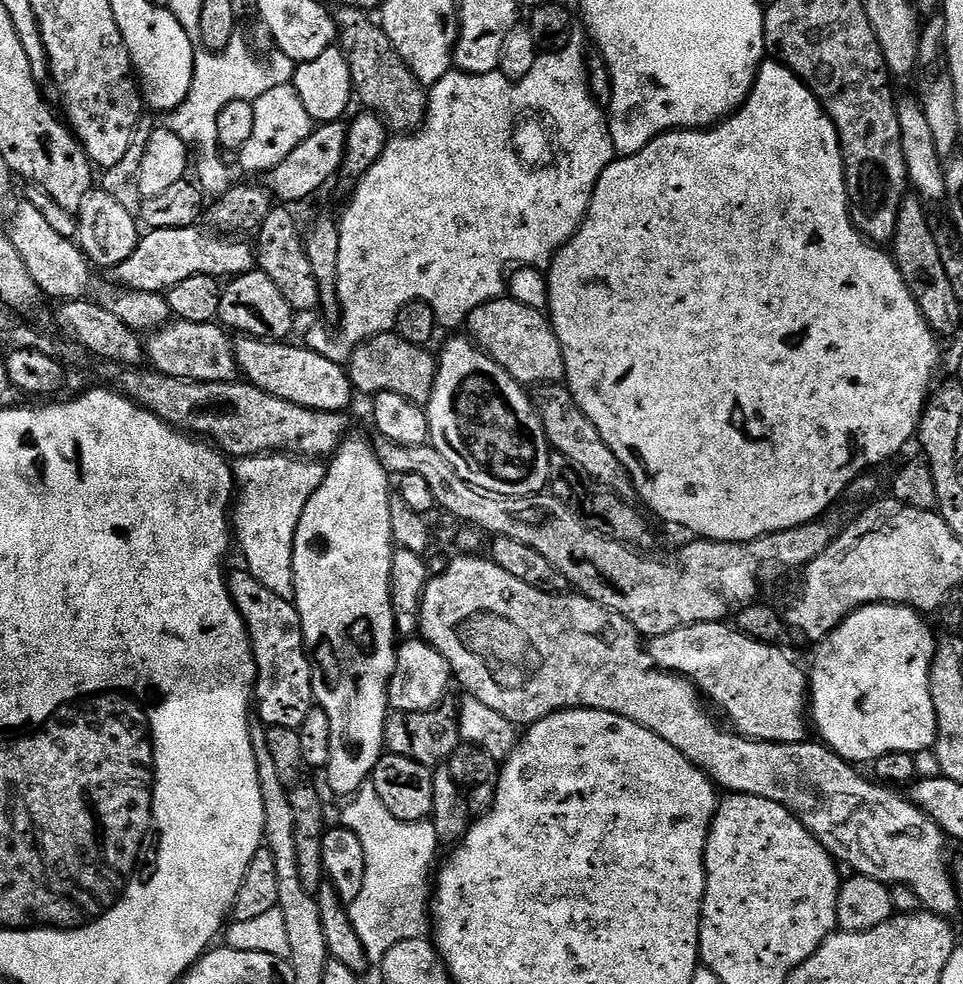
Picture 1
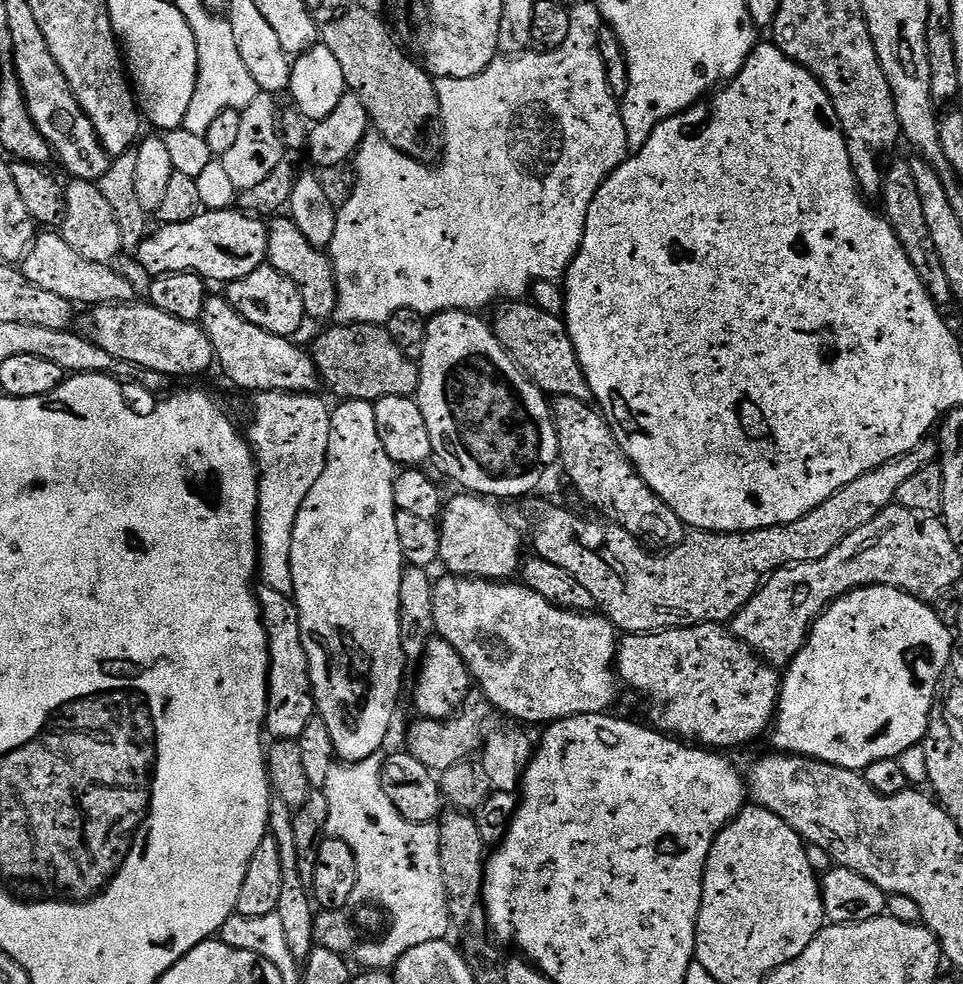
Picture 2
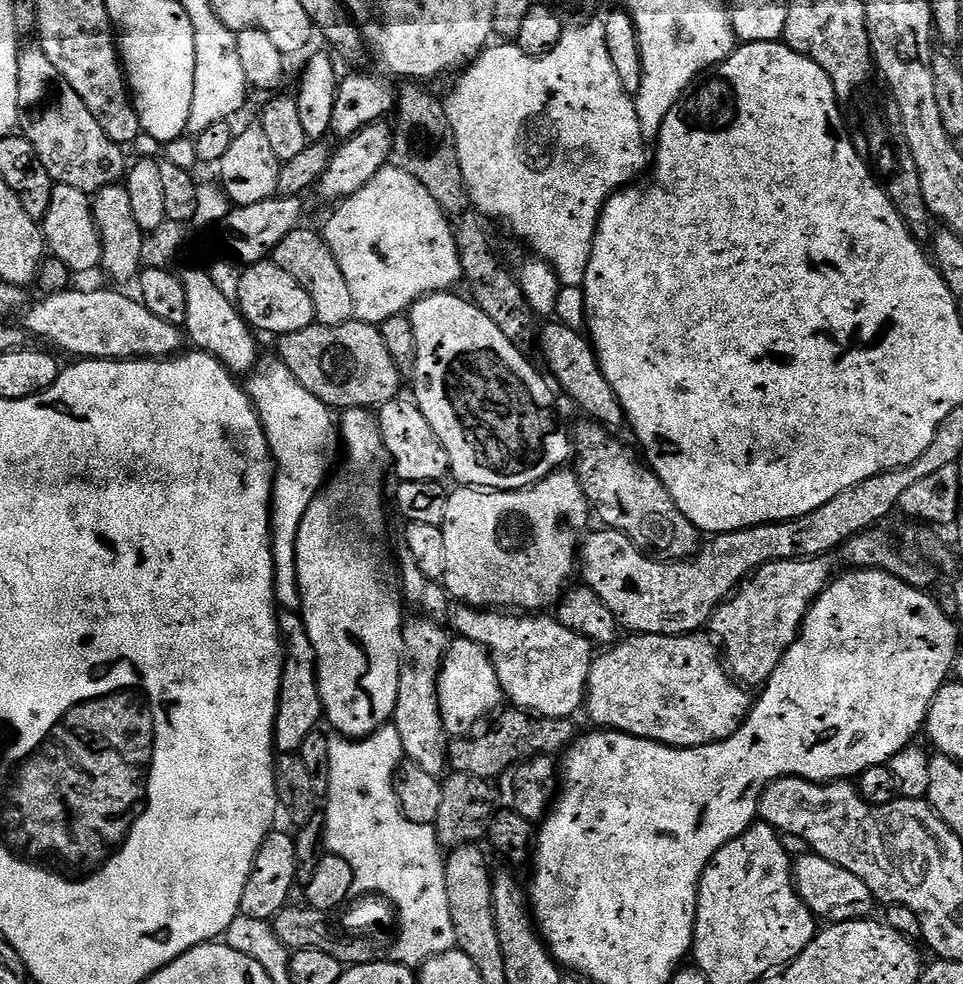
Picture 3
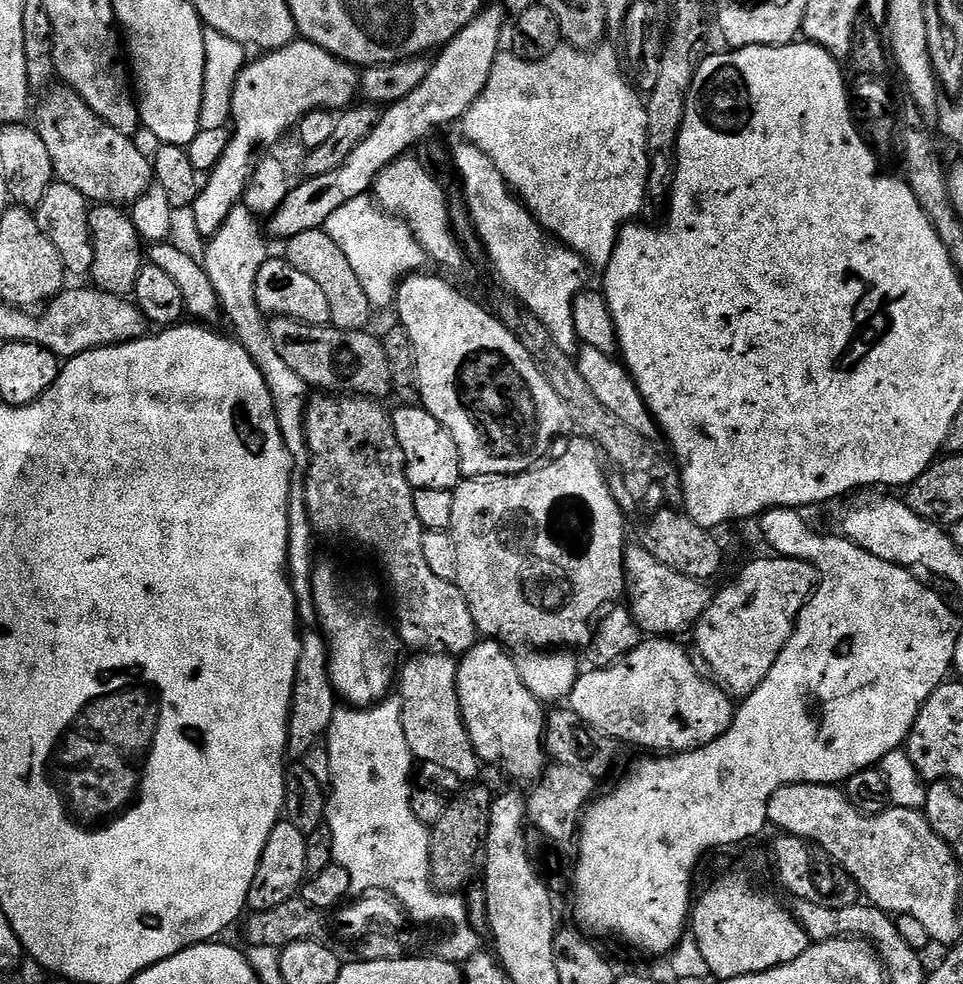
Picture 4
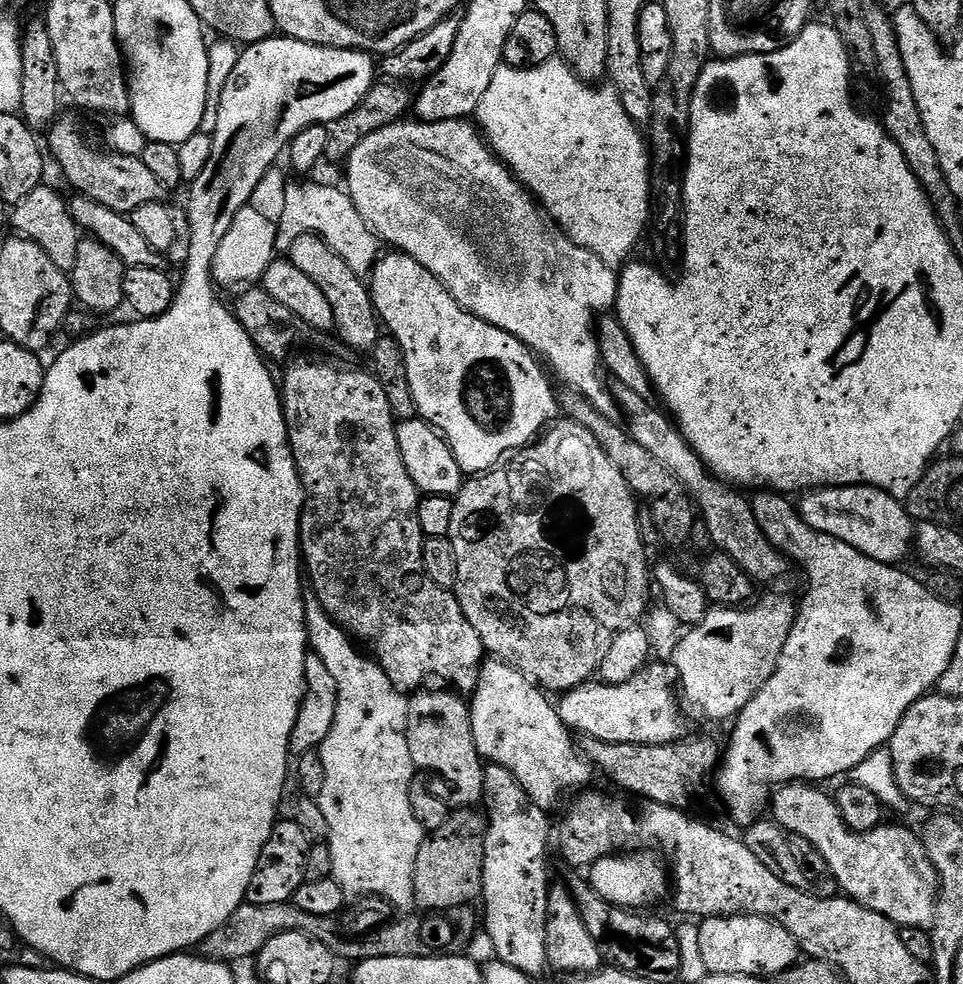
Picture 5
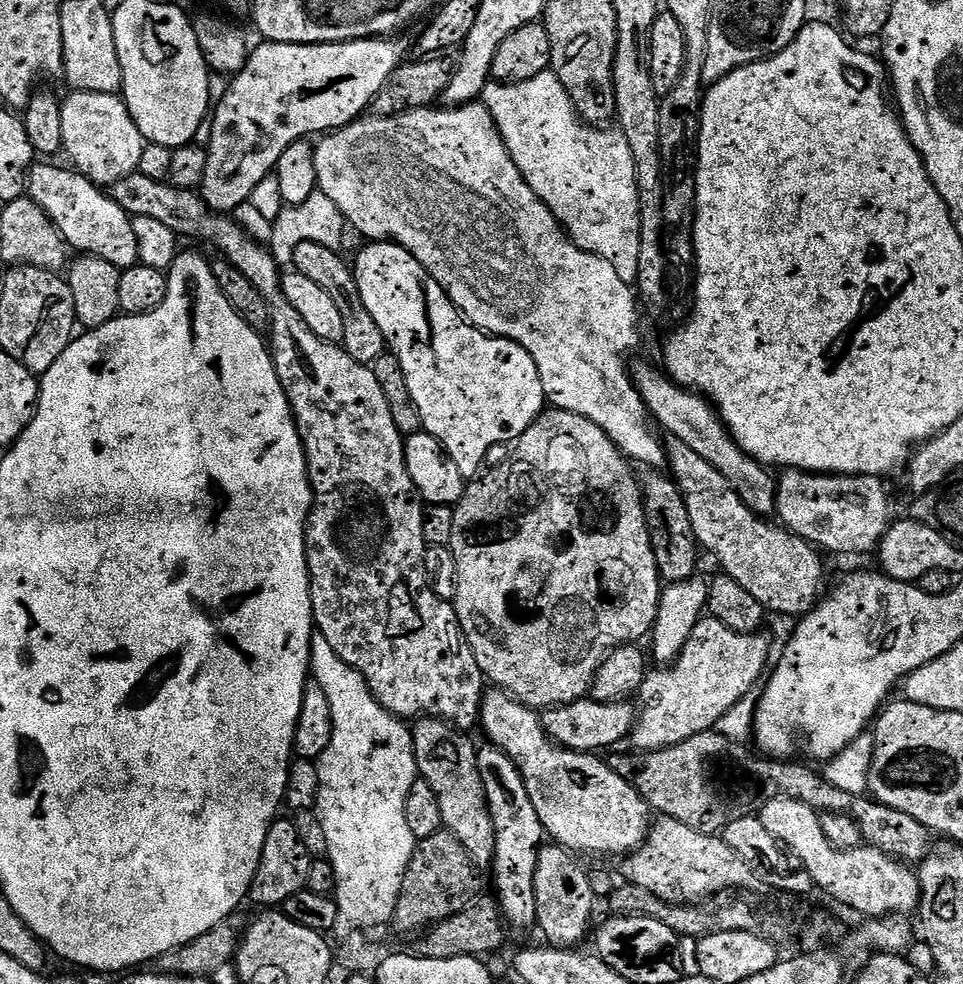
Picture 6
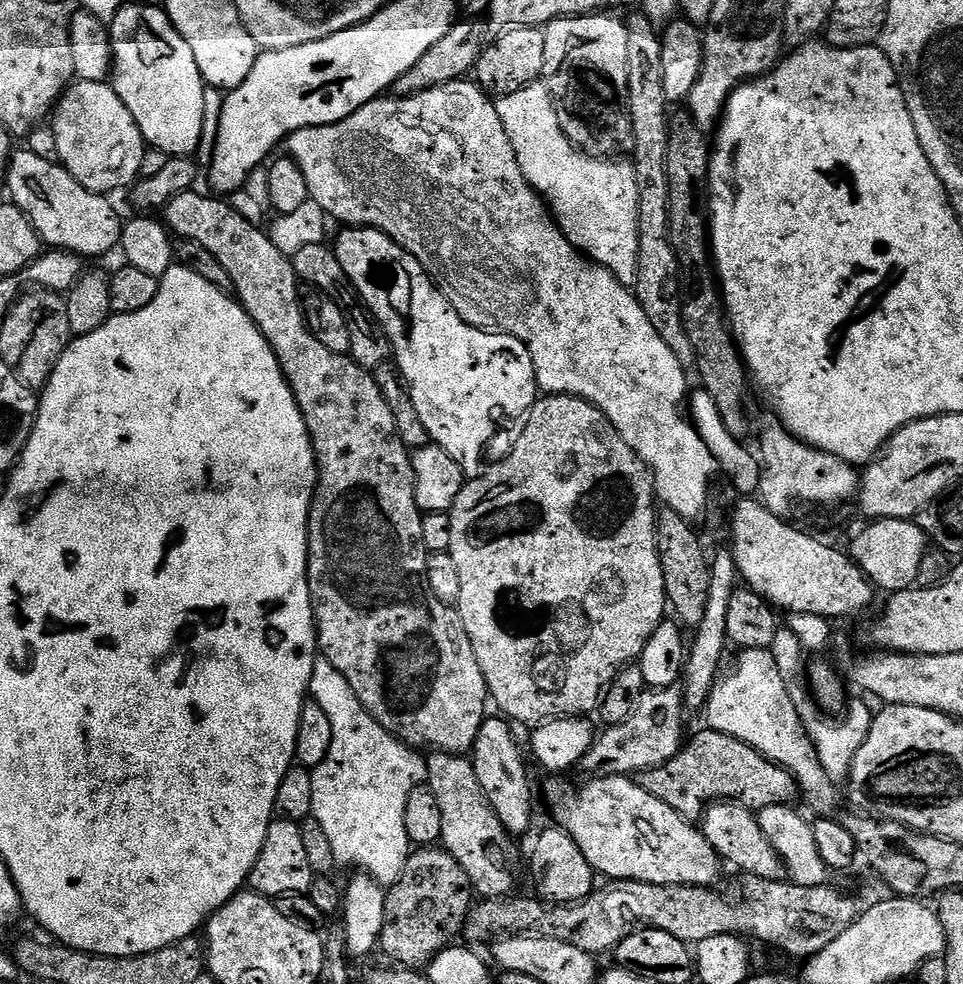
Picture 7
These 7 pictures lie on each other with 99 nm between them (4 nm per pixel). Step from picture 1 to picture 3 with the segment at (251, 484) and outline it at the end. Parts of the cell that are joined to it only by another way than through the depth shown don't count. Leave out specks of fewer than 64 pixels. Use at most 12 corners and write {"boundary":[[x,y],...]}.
{"boundary":[[279,358],[247,380],[274,461],[276,602],[301,607],[298,526],[334,412]]}

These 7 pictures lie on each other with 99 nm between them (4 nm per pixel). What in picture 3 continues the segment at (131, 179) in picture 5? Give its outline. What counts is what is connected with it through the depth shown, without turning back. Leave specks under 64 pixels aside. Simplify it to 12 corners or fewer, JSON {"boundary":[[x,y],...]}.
{"boundary":[[39,46],[21,47],[22,135],[56,184],[126,176],[125,149]]}

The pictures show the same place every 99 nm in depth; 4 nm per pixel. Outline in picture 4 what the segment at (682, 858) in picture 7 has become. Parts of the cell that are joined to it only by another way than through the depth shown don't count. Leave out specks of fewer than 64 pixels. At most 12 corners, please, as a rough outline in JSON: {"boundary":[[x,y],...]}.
{"boundary":[[497,641],[459,657],[456,702],[485,765],[546,767],[541,701]]}

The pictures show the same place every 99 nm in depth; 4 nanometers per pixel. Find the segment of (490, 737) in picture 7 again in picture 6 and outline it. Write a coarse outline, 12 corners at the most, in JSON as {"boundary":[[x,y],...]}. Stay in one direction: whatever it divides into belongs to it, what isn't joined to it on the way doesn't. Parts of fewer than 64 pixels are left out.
{"boundary":[[502,750],[477,751],[496,845],[503,918],[536,922],[534,870],[546,840],[526,782]]}

